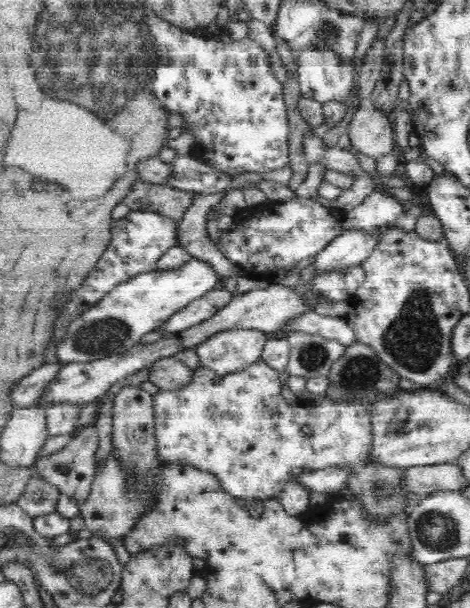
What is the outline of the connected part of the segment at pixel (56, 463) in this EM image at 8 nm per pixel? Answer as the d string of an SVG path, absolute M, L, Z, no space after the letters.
M90 424L76 430L73 434L75 439L72 439L58 452L37 459L33 466L35 471L40 474L45 486L57 488L60 495L74 499L81 507L93 487L93 477L95 477L95 467L97 466L95 452L97 451L98 433L95 425Z

